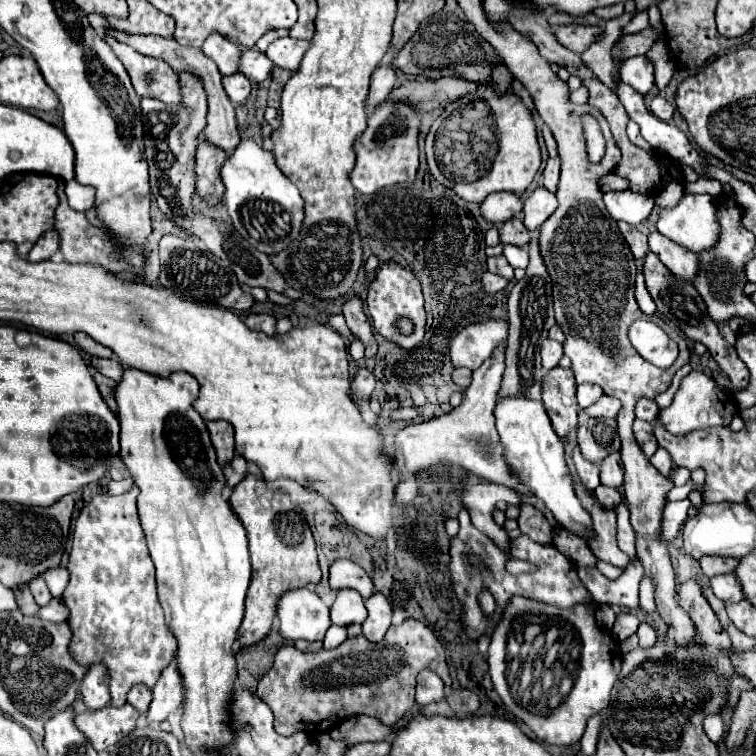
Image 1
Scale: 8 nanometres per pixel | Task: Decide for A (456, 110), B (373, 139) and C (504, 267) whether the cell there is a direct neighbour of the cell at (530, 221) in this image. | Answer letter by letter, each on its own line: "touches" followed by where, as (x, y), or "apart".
A: touches (522, 207)
B: apart
C: apart

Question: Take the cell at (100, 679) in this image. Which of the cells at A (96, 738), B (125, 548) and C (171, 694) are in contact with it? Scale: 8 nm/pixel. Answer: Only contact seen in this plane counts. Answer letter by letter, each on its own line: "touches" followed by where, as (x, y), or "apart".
A: touches (98, 709)
B: touches (107, 678)
C: apart

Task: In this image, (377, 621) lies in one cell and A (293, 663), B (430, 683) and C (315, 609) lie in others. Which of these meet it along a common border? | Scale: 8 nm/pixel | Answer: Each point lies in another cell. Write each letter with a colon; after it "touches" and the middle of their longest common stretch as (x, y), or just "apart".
A: touches (379, 641)
B: apart
C: apart

